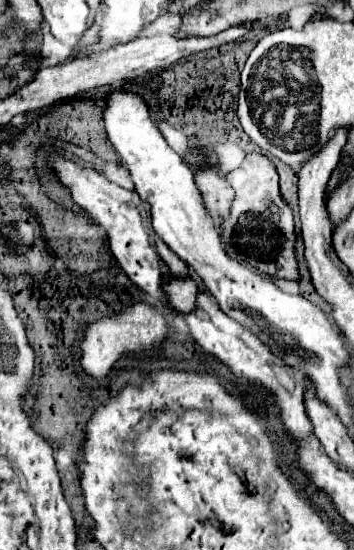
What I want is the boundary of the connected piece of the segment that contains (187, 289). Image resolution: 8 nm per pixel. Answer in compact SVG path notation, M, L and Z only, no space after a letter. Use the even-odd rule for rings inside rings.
M191 278L191 282L167 282L167 294L171 294L171 306L175 310L193 310L195 306L195 286L201 280Z

